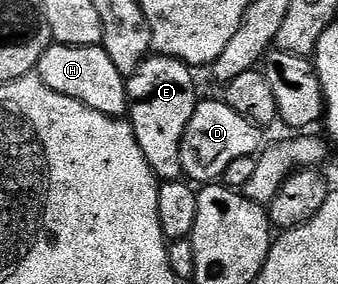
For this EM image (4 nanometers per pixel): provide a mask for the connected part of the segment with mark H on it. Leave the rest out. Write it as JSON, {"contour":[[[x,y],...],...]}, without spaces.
{"contour":[[[50,43],[43,58],[37,63],[36,75],[55,94],[63,94],[67,98],[75,98],[83,102],[91,110],[99,110],[99,114],[107,114],[114,118],[126,115],[129,103],[129,90],[126,77],[119,74],[119,66],[111,62],[111,54],[103,46],[71,46],[70,44]]]}

